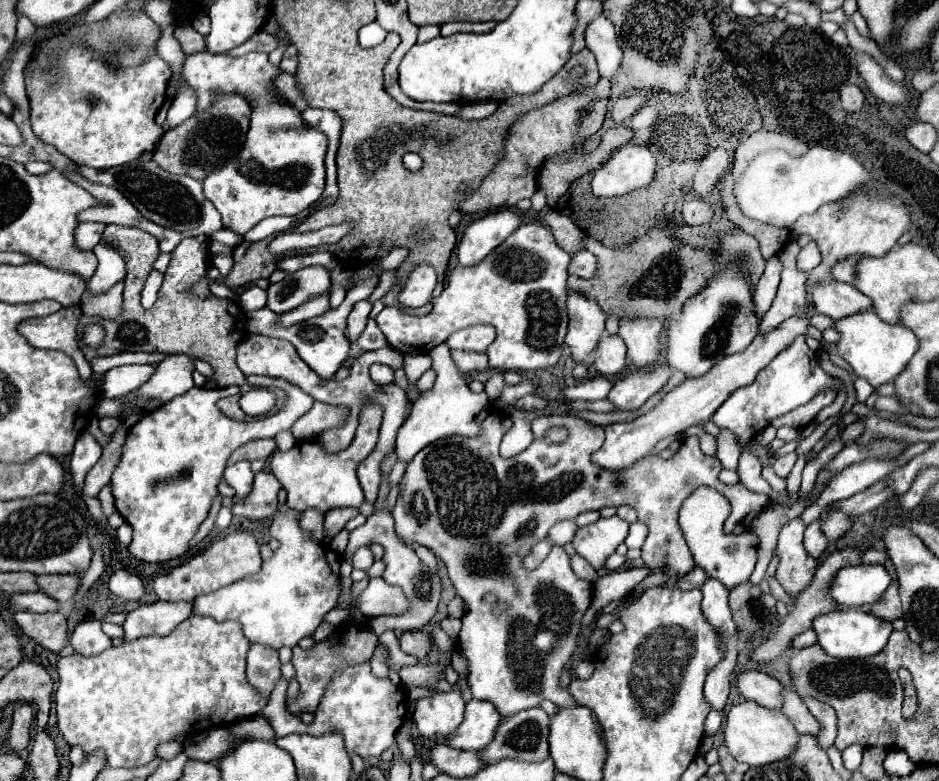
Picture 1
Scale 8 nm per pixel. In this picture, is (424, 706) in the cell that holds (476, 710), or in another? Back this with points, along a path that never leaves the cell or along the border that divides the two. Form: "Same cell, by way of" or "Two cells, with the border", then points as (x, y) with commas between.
Two cells, with the border (436, 743), (437, 739), (444, 738), (444, 740), (447, 740), (453, 736), (453, 733), (464, 721), (466, 703)

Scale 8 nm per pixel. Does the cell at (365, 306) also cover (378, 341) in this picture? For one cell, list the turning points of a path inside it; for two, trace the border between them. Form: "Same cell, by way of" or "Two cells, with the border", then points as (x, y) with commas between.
Two cells, with the border (356, 347), (357, 341), (360, 339), (361, 333), (363, 333), (363, 331), (365, 330), (365, 327), (367, 326), (368, 320), (370, 318)

